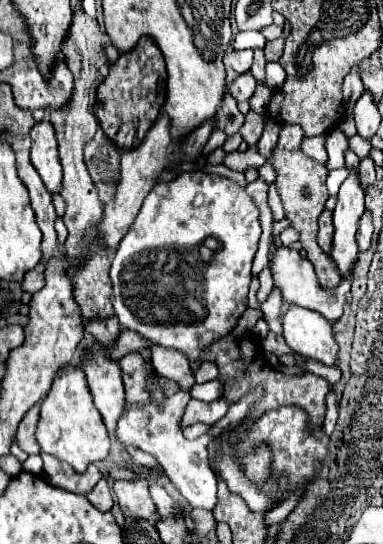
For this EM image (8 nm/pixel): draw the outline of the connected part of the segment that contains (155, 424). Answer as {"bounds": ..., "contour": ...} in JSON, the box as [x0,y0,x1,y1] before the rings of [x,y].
{"bounds":[117,385,263,511],"contour":[[[255,385],[251,387],[251,391],[247,395],[243,395],[237,403],[233,403],[227,411],[227,417],[223,417],[221,421],[217,421],[211,429],[209,435],[203,435],[201,439],[195,441],[187,441],[183,437],[183,433],[179,431],[183,413],[188,402],[191,400],[191,391],[189,389],[179,389],[173,397],[169,397],[165,403],[135,403],[135,405],[127,405],[125,415],[121,415],[119,425],[117,425],[117,441],[125,447],[135,445],[145,453],[151,453],[159,465],[163,467],[165,475],[169,477],[169,481],[181,491],[181,495],[199,509],[207,509],[213,511],[217,505],[217,477],[213,475],[209,461],[207,461],[207,443],[213,435],[217,435],[221,429],[225,429],[227,425],[231,425],[231,421],[239,421],[247,415],[249,407],[253,407],[259,399],[263,397],[263,385]]]}

